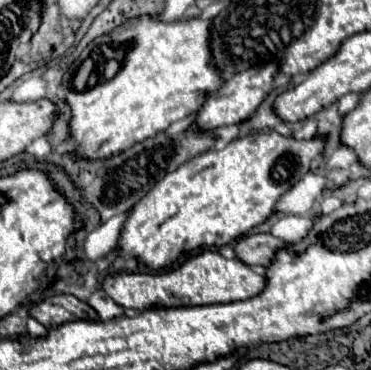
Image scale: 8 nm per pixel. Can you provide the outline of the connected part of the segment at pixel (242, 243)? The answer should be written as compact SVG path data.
M259 233L259 235L245 235L237 241L235 251L237 257L251 265L251 263L265 263L271 265L271 257L275 257L275 249L283 249L283 245L289 245L283 239L273 237L271 233Z

